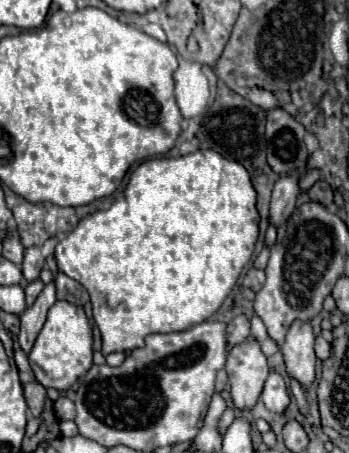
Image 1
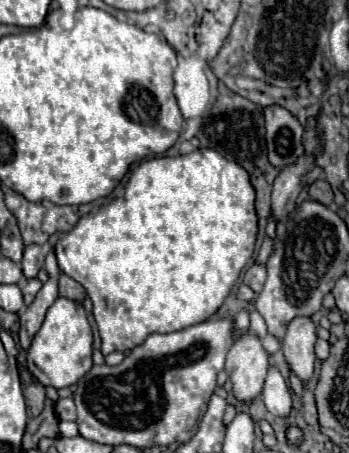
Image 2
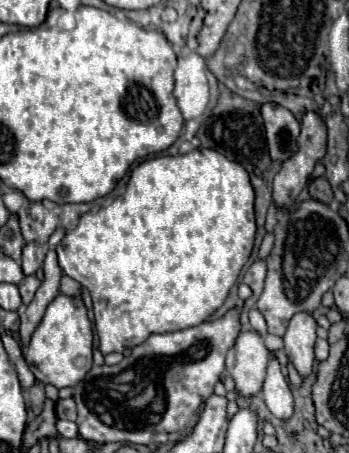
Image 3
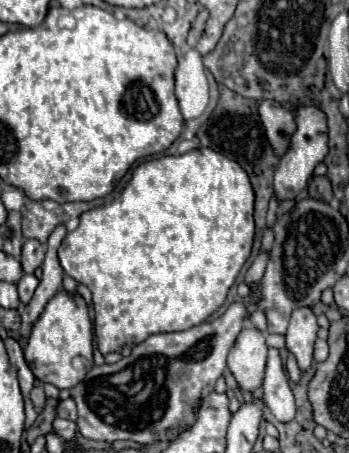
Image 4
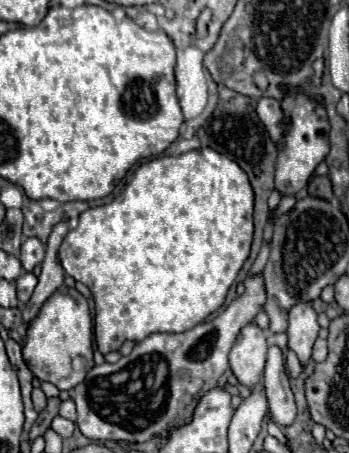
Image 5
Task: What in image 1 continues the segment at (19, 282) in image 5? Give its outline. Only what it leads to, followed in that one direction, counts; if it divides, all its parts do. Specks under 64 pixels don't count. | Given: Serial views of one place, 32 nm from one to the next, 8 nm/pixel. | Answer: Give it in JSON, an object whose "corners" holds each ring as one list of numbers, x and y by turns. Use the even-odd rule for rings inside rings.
{"corners":[[40,280,28,282,24,284,24,294,26,294,26,306,32,306,32,300,36,300,36,296,40,294,40,290,44,288,44,284]]}

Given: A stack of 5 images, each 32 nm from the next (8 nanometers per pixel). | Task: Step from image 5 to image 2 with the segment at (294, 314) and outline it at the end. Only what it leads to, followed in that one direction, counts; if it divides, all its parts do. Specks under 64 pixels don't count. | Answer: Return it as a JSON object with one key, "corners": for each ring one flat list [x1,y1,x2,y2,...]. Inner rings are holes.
{"corners":[[296,316,288,324,288,332,282,342,284,356,290,368,300,376,300,380,310,380,314,374,314,342,316,342,316,328,312,318]]}

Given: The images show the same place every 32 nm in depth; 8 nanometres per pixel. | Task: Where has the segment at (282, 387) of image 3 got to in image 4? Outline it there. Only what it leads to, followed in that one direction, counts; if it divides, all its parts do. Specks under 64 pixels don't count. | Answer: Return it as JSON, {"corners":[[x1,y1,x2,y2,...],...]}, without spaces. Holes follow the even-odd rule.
{"corners":[[278,348,268,350,268,364,266,364,266,376,262,382,262,396,270,412,280,422,290,422,296,414,294,396,288,384,288,376,284,372,280,352]]}

